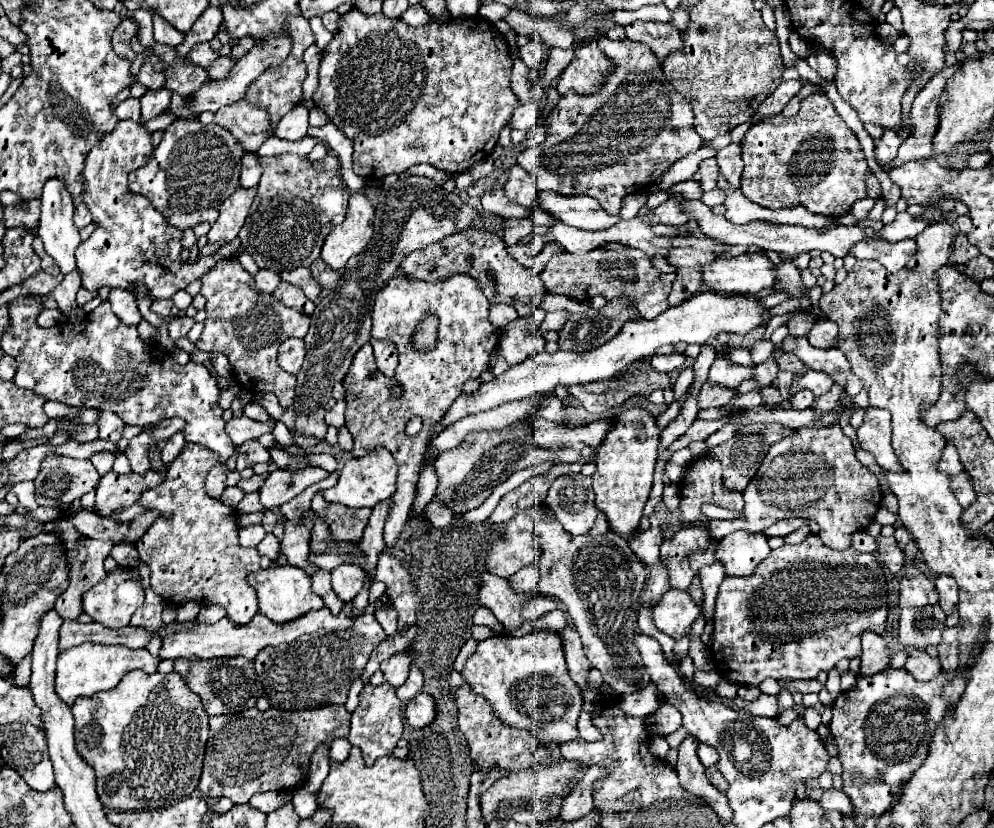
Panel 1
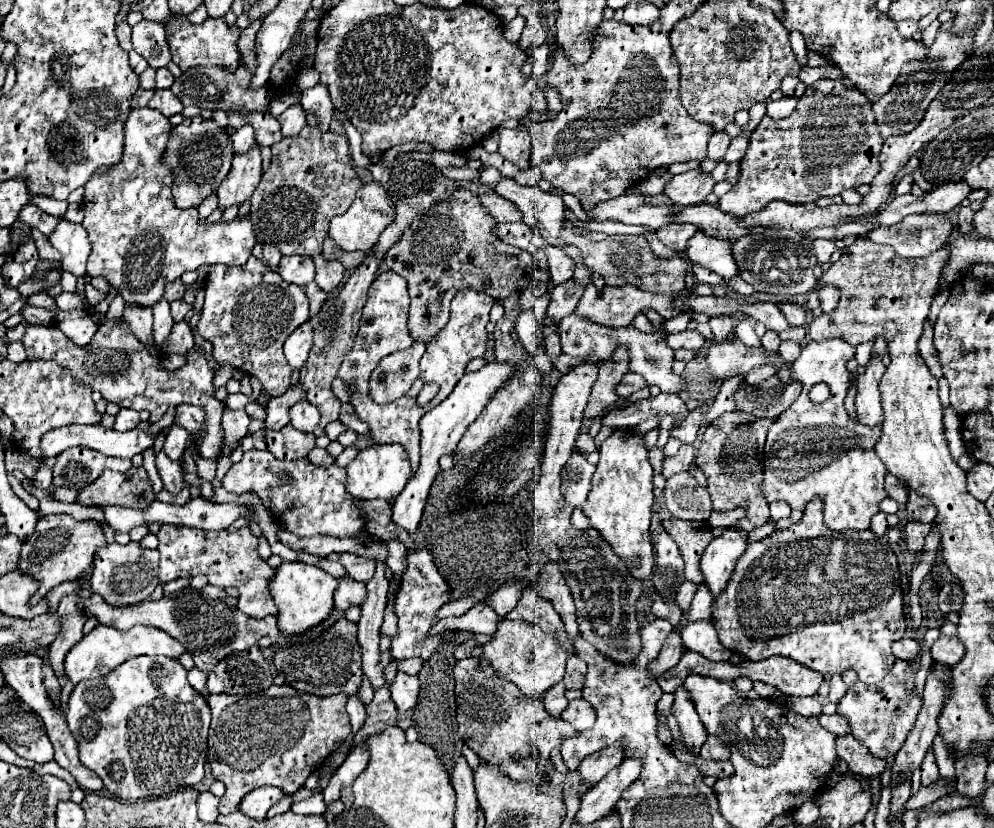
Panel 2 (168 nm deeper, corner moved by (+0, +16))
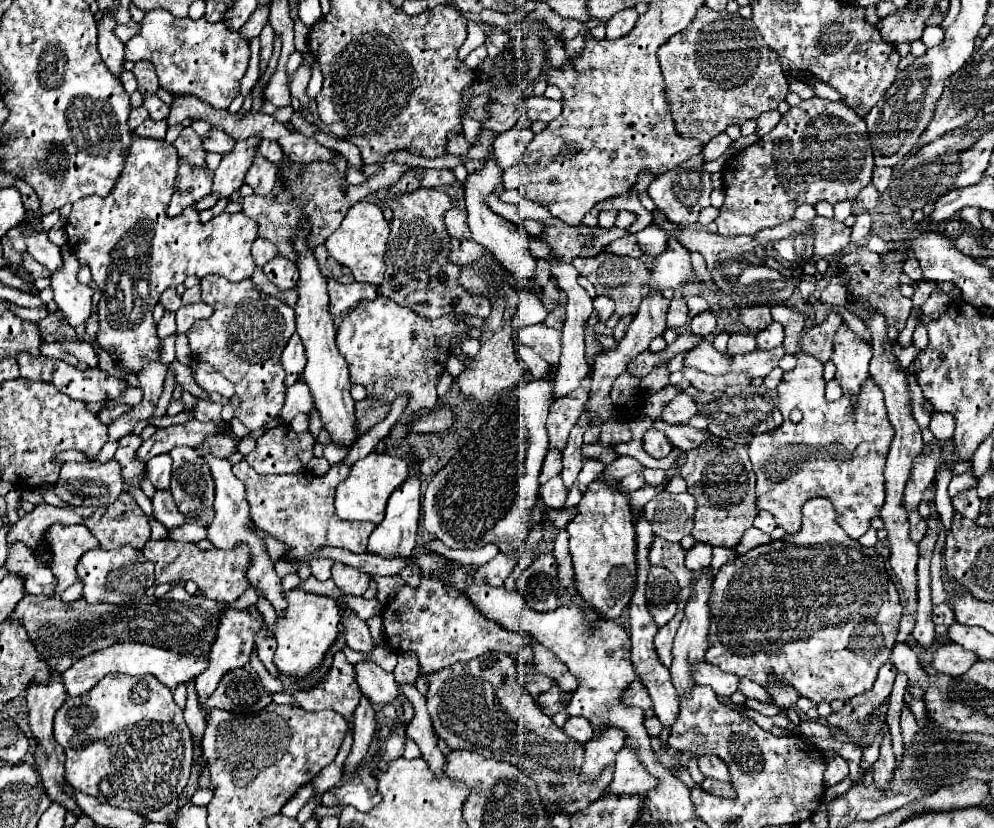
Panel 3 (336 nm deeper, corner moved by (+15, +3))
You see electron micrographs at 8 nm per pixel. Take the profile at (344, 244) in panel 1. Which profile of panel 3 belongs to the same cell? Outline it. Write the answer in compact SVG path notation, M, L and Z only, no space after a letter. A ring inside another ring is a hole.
M361 201L361 203L355 203L347 211L341 227L325 241L325 247L341 265L351 269L355 281L379 287L383 281L383 273L385 273L385 259L383 257L387 251L389 233L391 233L391 225L383 217L381 207L377 207L375 203L369 203L369 201Z

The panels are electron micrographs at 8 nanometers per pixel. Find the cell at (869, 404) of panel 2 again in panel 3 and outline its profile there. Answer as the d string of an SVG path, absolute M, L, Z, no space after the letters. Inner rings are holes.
M841 323L841 329L833 339L831 361L837 367L835 379L839 381L845 393L857 397L861 383L869 379L871 357L873 357L871 345L863 341L859 335L855 335L845 323Z

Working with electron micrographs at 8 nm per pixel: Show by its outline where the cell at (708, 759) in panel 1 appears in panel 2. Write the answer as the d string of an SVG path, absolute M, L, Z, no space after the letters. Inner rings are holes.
M708 736L706 742L700 748L700 758L710 758L710 760L728 760L730 750L728 746L720 744L716 736Z

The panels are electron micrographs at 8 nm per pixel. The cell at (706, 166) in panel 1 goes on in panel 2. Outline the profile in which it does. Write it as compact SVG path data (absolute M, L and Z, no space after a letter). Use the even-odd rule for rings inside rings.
M714 132L712 140L708 142L708 158L722 162L728 144L730 144L730 138L724 132Z

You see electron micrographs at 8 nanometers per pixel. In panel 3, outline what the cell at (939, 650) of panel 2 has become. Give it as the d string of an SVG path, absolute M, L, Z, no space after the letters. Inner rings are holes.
M949 643L949 645L937 645L933 651L933 665L935 671L945 675L963 675L971 669L971 665L977 661L977 653L965 651L961 645Z

